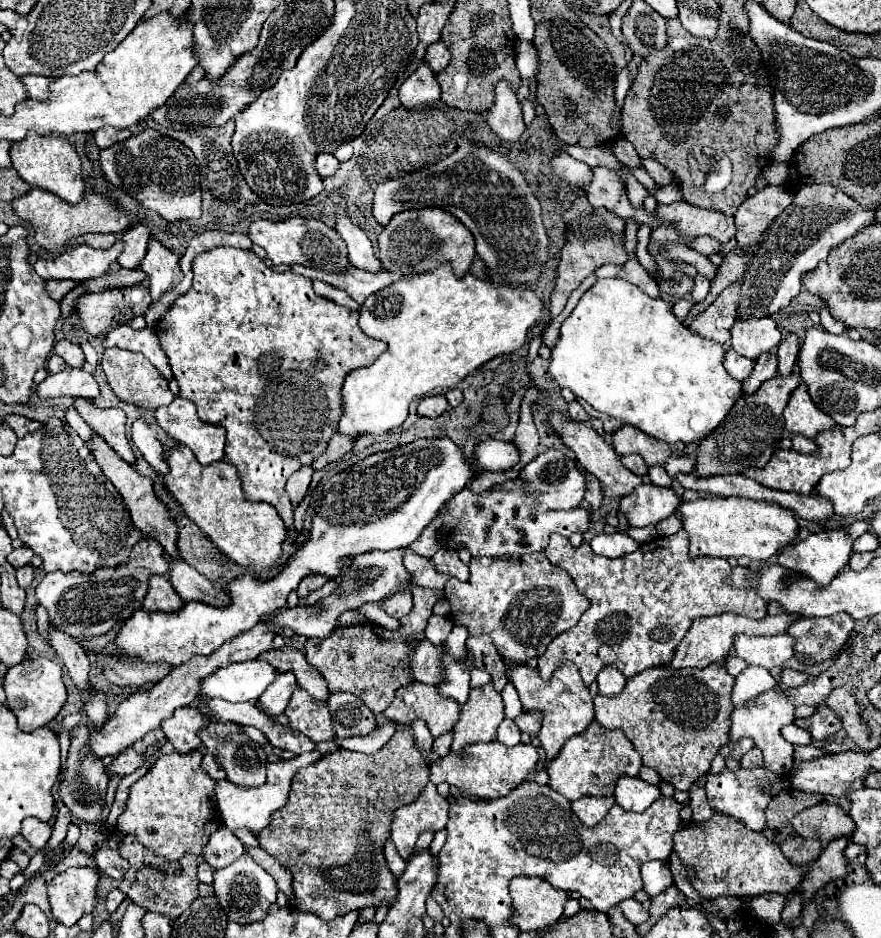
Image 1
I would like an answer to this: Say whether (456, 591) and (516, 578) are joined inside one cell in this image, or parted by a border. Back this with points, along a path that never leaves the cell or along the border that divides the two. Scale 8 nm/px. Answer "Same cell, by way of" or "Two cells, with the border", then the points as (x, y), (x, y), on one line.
Same cell, by way of (505, 581), (517, 576)

